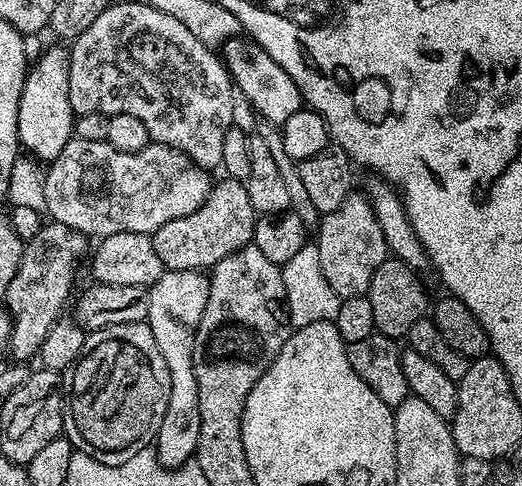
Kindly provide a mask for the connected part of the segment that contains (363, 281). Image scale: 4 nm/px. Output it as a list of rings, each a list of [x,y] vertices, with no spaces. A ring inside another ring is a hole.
[[[362,194],[346,196],[336,210],[321,217],[316,243],[320,250],[320,270],[324,270],[328,286],[343,298],[367,295],[372,274],[376,274],[379,266],[388,259],[384,230],[380,230],[380,222],[376,222],[374,207]]]

